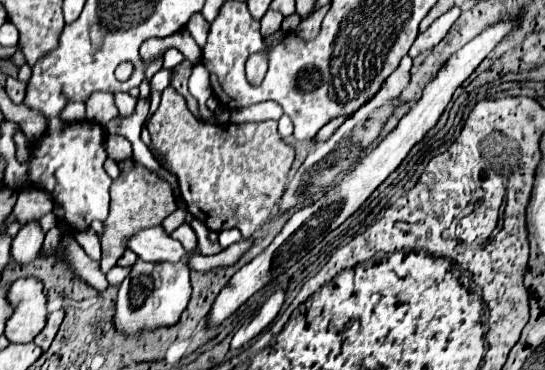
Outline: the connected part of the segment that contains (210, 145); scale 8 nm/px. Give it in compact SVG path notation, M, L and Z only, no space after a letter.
M171 86L163 90L161 104L151 116L151 150L159 152L167 170L171 170L179 180L179 190L183 200L189 206L189 212L201 220L209 230L221 232L229 228L239 228L241 236L251 236L261 224L269 220L275 202L283 194L287 172L293 164L293 148L285 144L277 132L277 122L247 122L247 124L227 124L227 126L213 126L209 122L199 120L185 104L185 98L175 92Z

